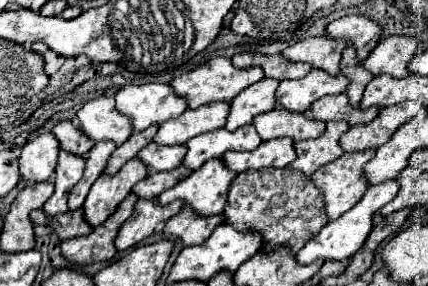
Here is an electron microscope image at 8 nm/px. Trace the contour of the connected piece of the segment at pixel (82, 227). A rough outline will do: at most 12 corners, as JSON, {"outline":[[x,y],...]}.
{"outline":[[83,209],[67,211],[51,219],[59,239],[87,235],[93,227]]}

